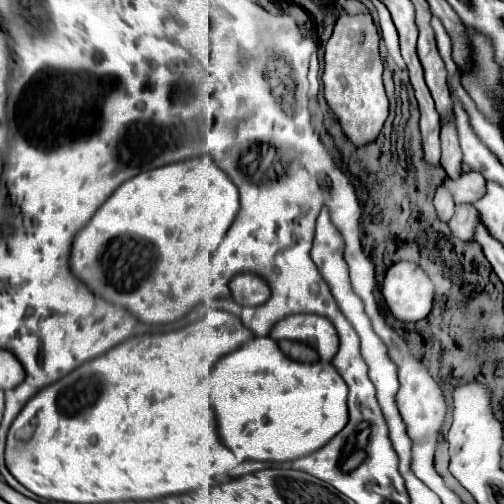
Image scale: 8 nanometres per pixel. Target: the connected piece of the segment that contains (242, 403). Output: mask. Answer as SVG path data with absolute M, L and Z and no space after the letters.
M252 337L248 343L244 343L240 349L228 353L228 357L222 357L216 363L216 369L210 373L208 377L208 397L212 401L212 409L216 413L216 421L218 421L218 433L220 439L224 441L224 445L228 445L228 449L232 449L232 453L236 453L236 457L240 461L252 459L252 461L292 461L304 455L314 453L316 449L324 447L336 433L340 433L344 429L344 425L348 423L348 387L344 383L344 379L340 377L340 373L326 361L316 361L316 363L300 363L300 361L292 361L290 357L284 357L284 353L278 349L276 341L272 341L270 337Z

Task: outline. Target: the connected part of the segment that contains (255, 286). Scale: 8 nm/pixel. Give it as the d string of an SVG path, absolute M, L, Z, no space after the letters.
M238 273L228 283L232 299L238 305L262 305L270 297L268 285L254 273Z

